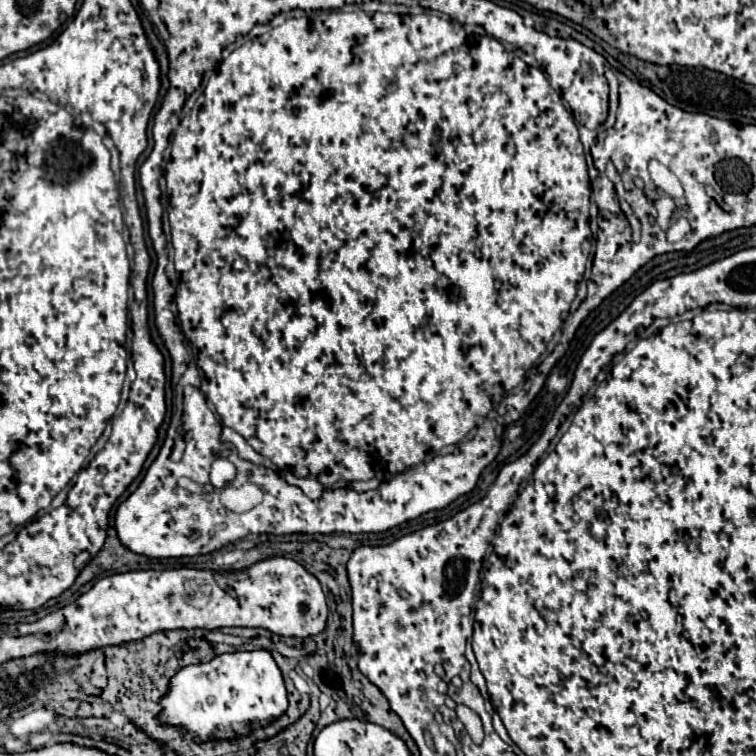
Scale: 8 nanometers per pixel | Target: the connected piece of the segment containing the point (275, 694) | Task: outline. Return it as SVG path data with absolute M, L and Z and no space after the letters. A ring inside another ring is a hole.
M269 651L223 653L209 663L183 667L161 701L161 723L185 727L195 743L247 735L271 723L287 709L287 689Z

